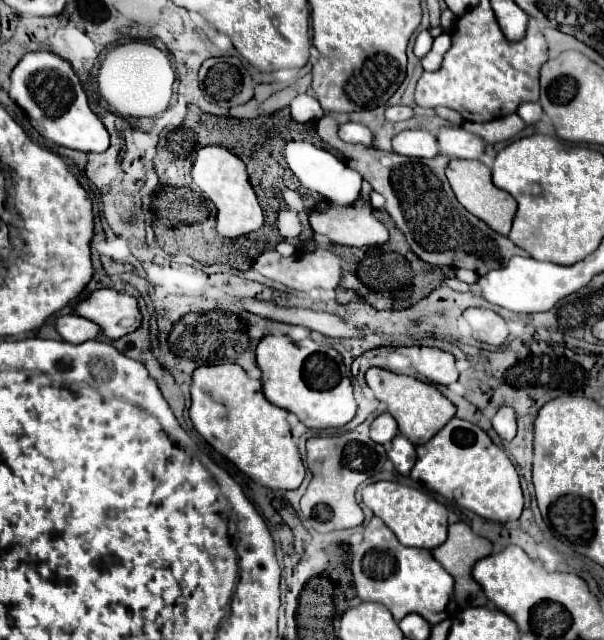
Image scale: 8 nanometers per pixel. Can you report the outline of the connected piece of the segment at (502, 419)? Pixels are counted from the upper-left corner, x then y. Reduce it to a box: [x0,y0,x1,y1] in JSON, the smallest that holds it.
[492,405,516,441]

